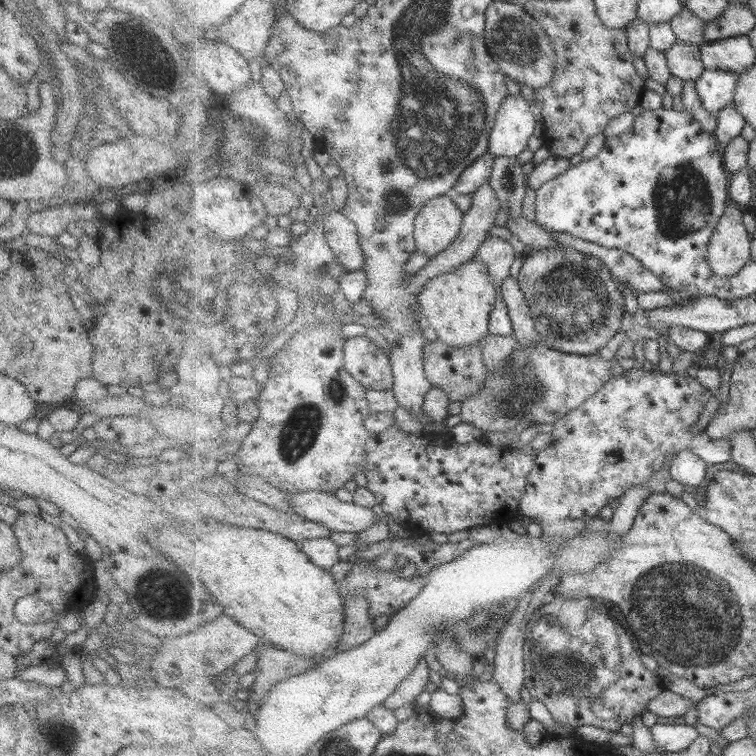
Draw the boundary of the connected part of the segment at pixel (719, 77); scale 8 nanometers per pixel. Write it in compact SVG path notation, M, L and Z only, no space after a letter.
M706 69L696 82L696 88L705 108L719 113L722 108L734 103L740 76L734 72Z

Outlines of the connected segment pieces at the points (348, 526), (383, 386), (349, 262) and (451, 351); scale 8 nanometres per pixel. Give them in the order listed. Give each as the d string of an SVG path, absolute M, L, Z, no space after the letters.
M309 491L291 497L295 514L328 526L335 532L363 532L378 523L375 512L351 502L341 502L333 493Z
M367 335L347 339L344 352L346 369L367 391L384 391L394 387L390 354L381 350Z
M332 209L324 217L327 241L338 256L338 263L348 272L364 267L365 253L359 245L357 225L342 211Z
M437 338L425 343L423 356L427 378L434 388L443 389L452 401L463 402L476 395L487 380L488 369L484 363L481 342L465 347L452 347Z

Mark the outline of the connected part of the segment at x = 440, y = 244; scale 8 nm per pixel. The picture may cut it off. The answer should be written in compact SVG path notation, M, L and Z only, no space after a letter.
M447 194L431 199L419 211L415 223L417 252L433 257L446 250L458 239L464 212Z

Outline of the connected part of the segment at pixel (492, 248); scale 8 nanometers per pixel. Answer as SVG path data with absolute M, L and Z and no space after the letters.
M488 238L479 247L476 256L477 259L487 263L491 276L494 277L497 284L500 284L511 276L511 266L513 266L513 262L519 254L515 252L515 248L509 240L505 240L505 238Z

